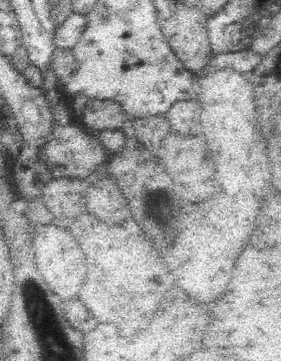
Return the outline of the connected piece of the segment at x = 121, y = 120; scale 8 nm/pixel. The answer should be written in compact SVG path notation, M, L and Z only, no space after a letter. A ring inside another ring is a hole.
M90 99L83 108L82 122L90 130L122 130L129 124L128 113L114 100Z

